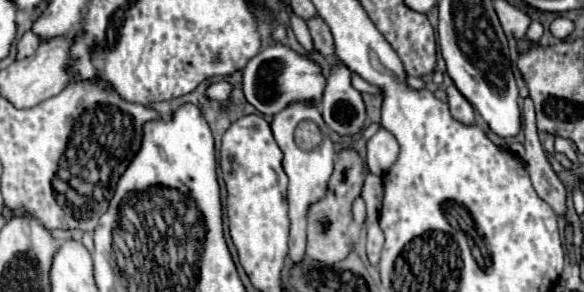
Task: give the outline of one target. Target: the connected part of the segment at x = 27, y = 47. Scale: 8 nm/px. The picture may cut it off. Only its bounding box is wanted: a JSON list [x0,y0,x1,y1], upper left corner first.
[17,32,41,58]

